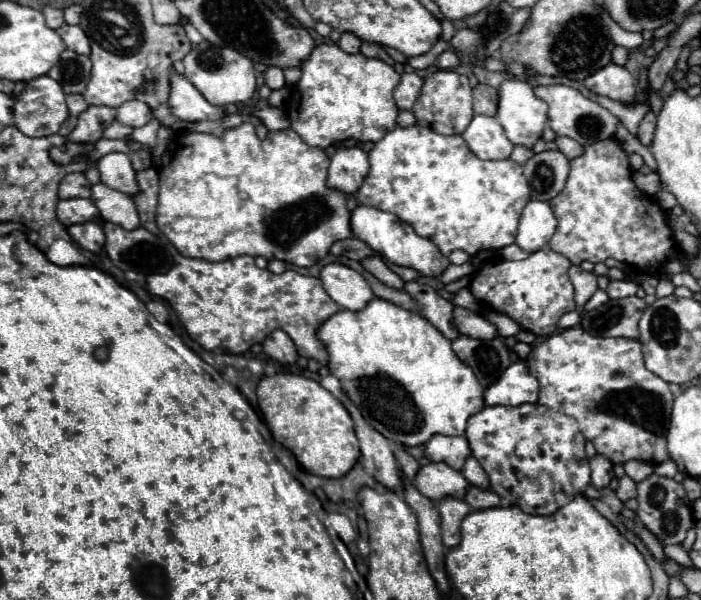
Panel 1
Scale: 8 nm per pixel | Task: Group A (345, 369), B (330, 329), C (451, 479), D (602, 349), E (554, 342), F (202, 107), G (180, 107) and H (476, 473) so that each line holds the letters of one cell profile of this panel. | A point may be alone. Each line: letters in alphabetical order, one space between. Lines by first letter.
A B
C
D E
F G
H

